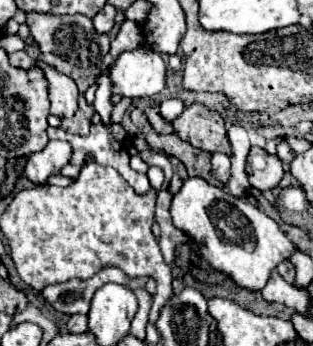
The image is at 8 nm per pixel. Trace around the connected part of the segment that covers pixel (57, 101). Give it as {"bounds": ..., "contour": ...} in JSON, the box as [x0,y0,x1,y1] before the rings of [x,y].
{"bounds":[24,46,78,118],"contour":[[[26,46],[24,48],[26,54],[30,54],[30,58],[34,60],[36,68],[42,70],[46,82],[48,82],[48,94],[50,94],[50,114],[58,116],[58,118],[68,118],[76,112],[78,108],[78,90],[76,84],[70,76],[58,72],[56,68],[48,66],[42,60],[42,52],[40,48],[34,46]]]}

